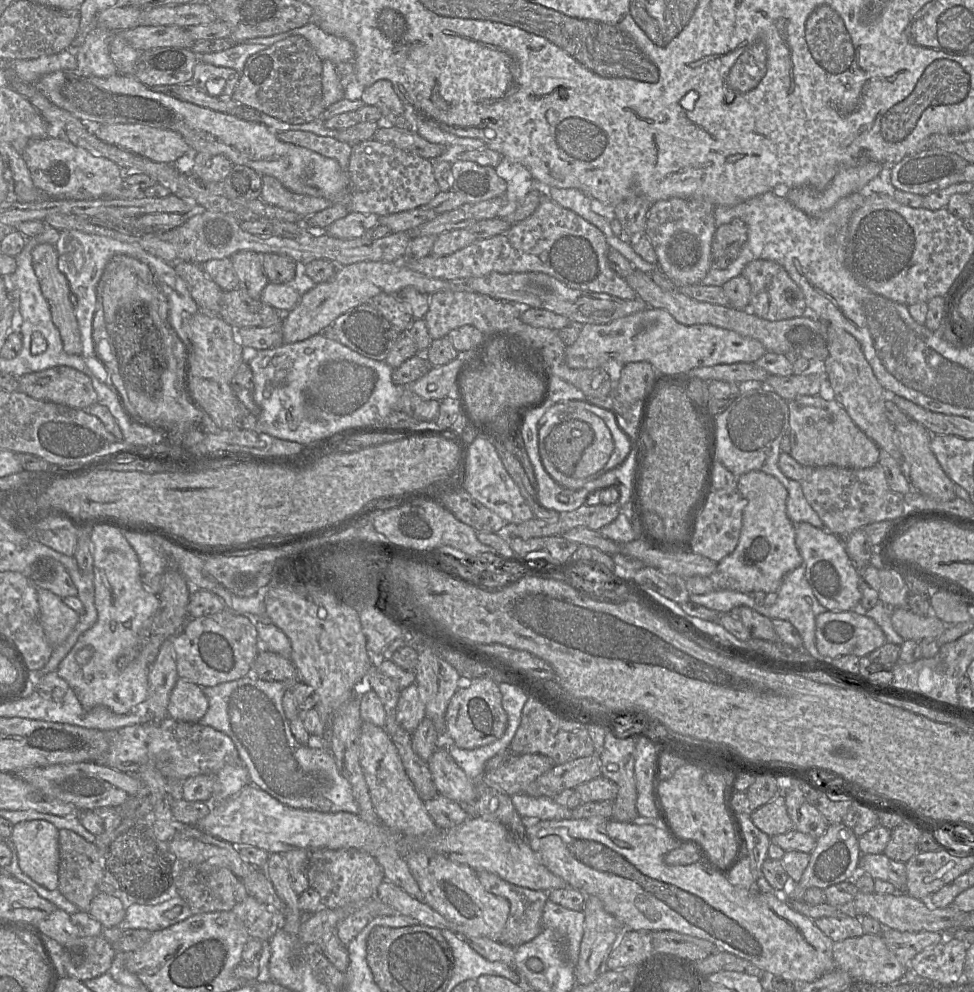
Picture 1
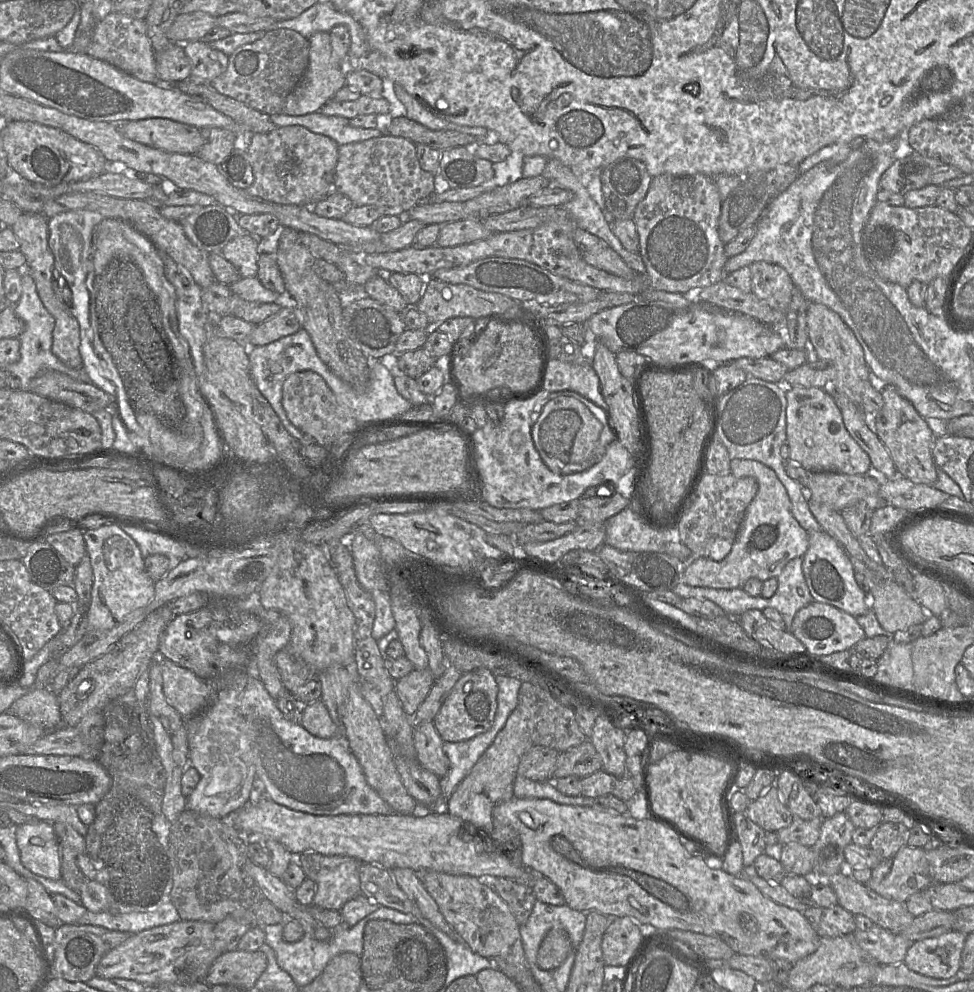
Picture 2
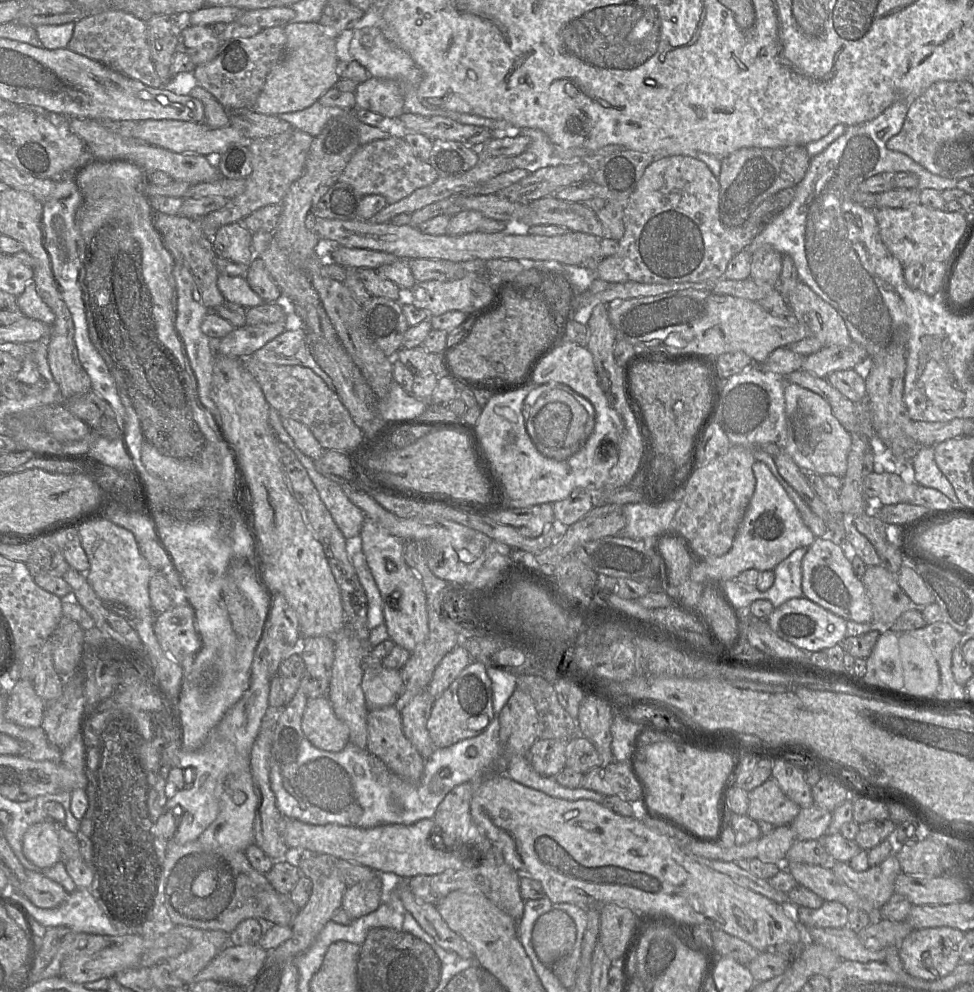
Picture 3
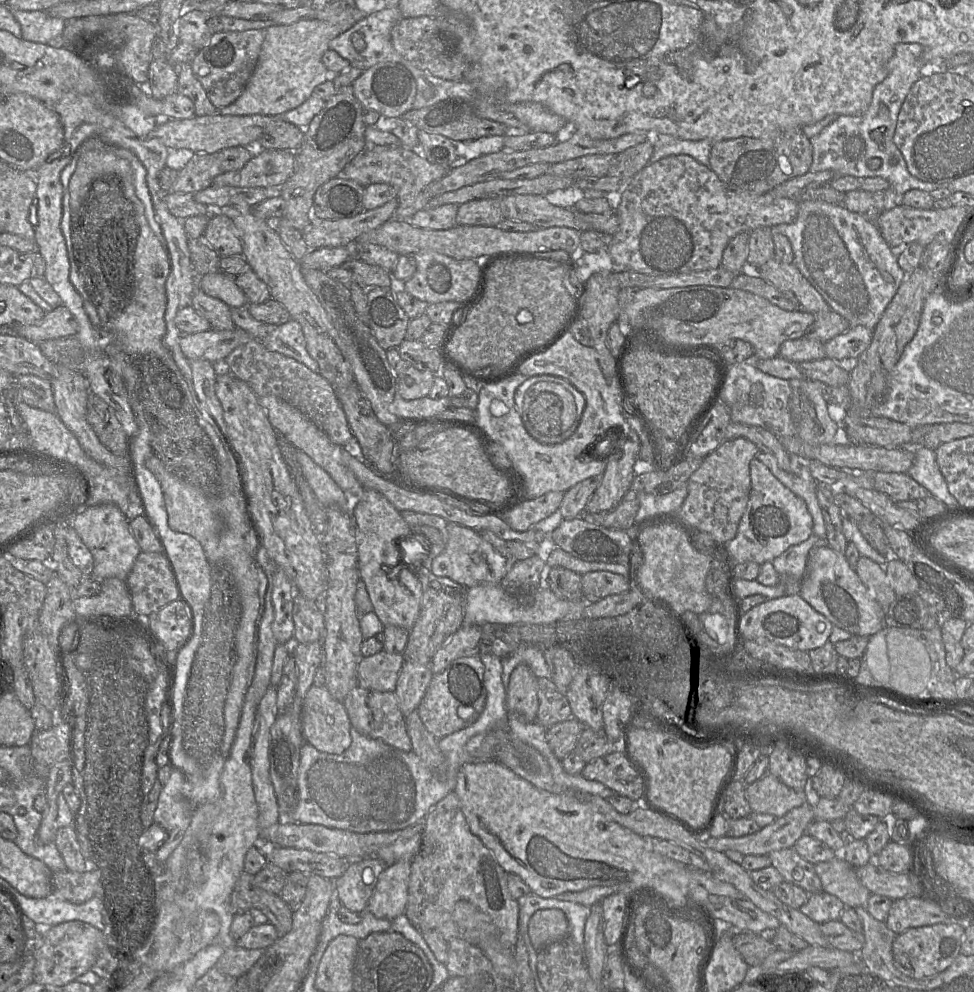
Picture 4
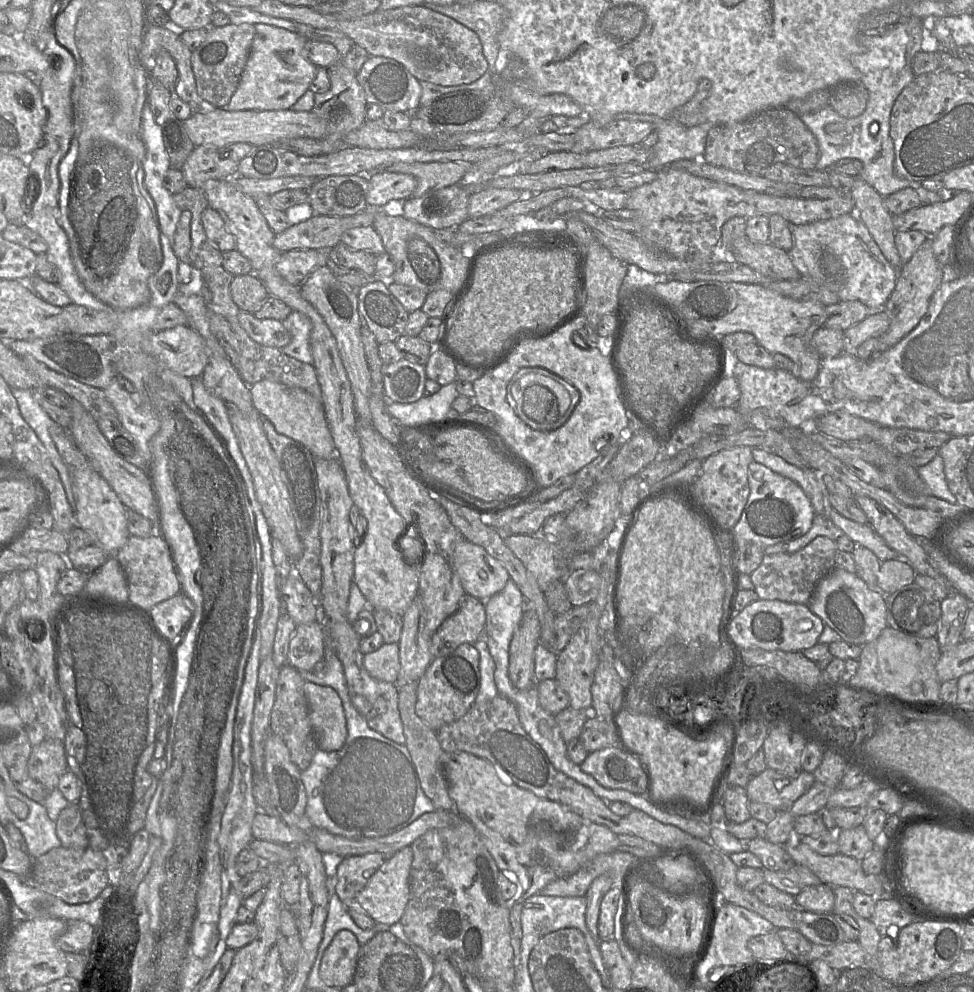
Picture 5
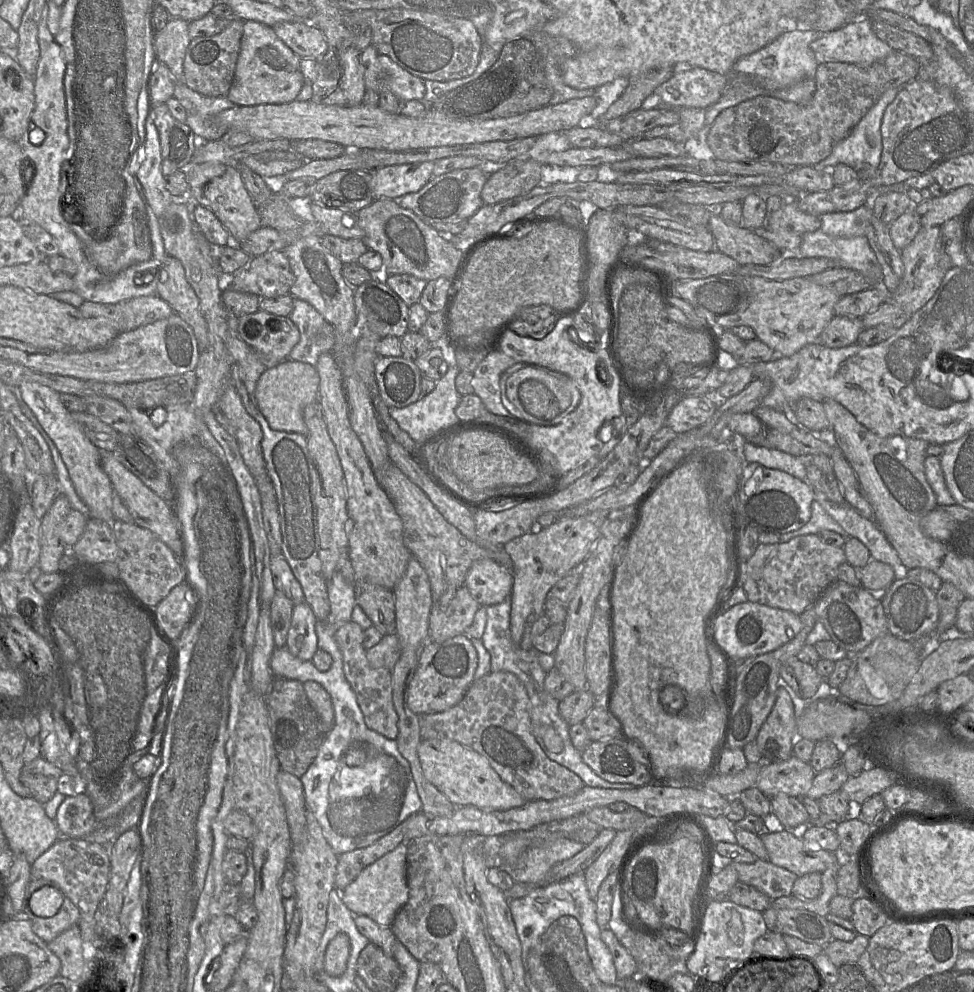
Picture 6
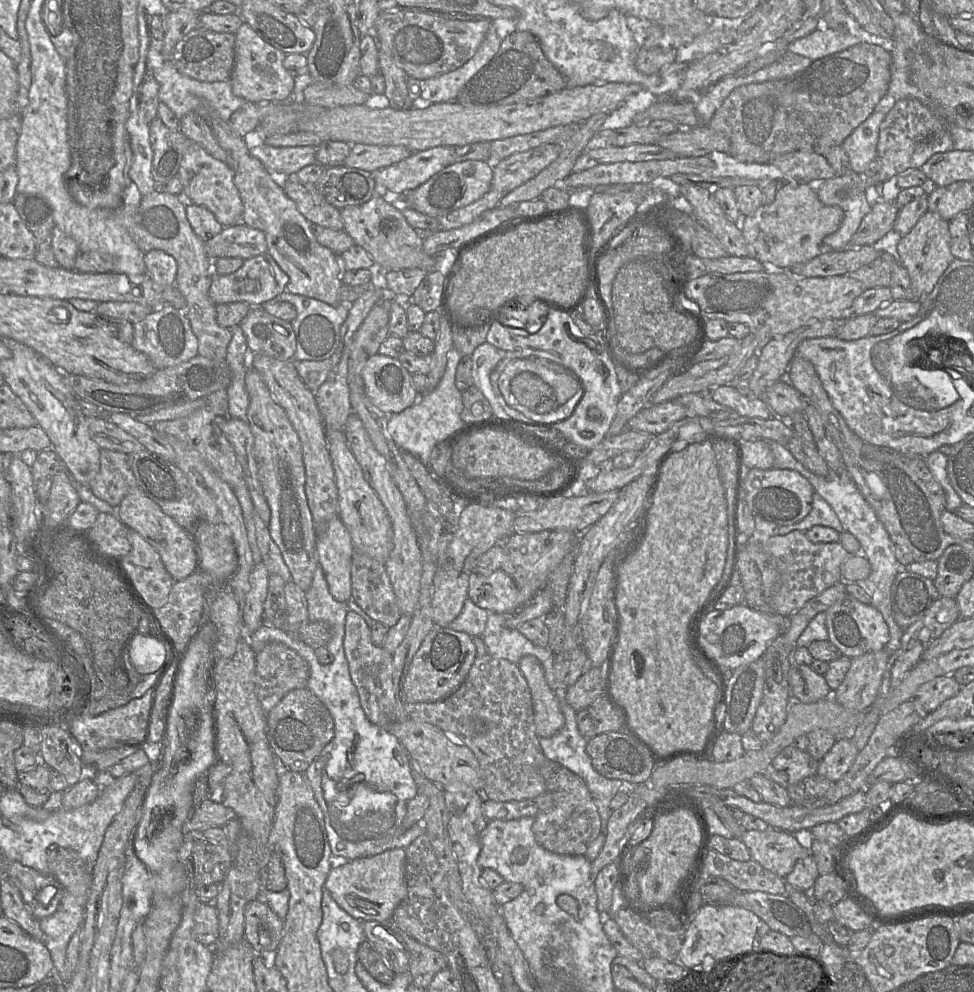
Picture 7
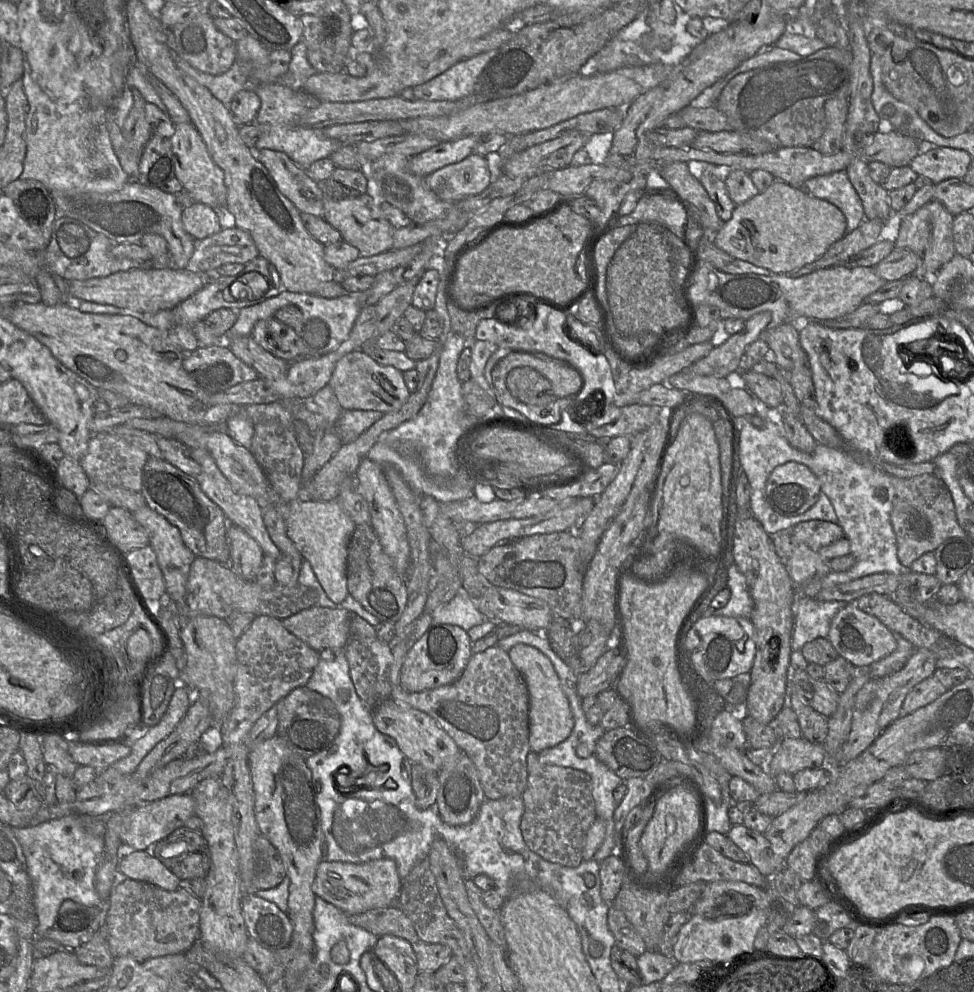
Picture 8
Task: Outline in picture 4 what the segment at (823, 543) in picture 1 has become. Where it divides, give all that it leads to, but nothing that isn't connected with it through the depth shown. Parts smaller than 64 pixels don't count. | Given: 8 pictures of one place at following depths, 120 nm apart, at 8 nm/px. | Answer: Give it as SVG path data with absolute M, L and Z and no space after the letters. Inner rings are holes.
M827 544L811 549L799 595L834 626L852 635L870 637L884 627L883 607L850 567L845 555L834 551Z

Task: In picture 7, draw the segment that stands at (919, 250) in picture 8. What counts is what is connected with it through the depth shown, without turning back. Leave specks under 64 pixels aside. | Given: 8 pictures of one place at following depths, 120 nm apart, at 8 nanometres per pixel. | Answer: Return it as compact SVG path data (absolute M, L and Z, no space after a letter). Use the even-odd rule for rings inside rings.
M928 210L912 230L901 237L897 246L897 258L909 274L914 299L922 300L932 292L939 278L954 260L951 253L949 221Z

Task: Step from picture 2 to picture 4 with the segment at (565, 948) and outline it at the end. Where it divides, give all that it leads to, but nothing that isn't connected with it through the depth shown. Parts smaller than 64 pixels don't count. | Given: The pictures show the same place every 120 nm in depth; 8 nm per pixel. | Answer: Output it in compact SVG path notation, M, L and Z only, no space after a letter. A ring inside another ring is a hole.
M556 908L538 910L529 920L528 934L534 949L540 951L569 935L568 919Z

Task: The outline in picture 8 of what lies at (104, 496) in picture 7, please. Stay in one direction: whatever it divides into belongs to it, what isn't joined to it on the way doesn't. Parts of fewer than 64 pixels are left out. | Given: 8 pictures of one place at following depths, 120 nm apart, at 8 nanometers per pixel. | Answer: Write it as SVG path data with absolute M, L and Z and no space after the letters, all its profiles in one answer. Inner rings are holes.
M98 432L91 436L88 449L79 461L89 481L100 481L131 491L142 489L142 471L149 455L126 440L107 433Z

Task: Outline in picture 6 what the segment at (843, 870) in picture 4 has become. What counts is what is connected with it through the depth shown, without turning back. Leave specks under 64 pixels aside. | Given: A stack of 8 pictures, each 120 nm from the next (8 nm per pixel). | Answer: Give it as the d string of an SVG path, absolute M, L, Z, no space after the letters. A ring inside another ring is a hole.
M757 859L754 863L731 862L737 871L738 881L752 886L771 900L792 894L798 876L768 860Z

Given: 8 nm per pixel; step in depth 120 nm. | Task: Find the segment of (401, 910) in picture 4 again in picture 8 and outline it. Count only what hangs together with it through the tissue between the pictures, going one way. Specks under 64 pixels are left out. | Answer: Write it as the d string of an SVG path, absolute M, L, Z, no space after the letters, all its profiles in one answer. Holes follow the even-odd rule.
M390 858L364 863L330 862L322 859L317 866L312 891L346 915L354 915L394 905L400 892L401 882L396 862Z

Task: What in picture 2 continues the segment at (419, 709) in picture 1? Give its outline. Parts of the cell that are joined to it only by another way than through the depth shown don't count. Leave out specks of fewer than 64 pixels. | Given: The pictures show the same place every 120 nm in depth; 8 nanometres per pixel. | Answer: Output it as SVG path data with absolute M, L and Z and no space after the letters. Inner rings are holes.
M413 669L395 682L395 690L404 713L412 719L435 682L431 671Z

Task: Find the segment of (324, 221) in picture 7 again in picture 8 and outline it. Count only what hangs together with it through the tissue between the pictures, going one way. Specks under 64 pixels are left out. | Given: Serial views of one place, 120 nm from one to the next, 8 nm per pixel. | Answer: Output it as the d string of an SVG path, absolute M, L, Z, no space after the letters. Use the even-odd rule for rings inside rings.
M254 148L254 154L268 170L280 192L301 212L323 218L322 183L309 177L285 153Z

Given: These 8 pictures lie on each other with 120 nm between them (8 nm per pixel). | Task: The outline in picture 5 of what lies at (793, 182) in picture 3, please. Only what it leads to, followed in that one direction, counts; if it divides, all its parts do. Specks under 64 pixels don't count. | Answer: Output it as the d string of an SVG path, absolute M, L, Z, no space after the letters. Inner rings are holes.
M781 106L763 110L741 122L710 125L702 159L712 165L761 176L765 169L776 163L784 163L805 170L814 170L819 157L820 150L816 137L797 114L787 107Z

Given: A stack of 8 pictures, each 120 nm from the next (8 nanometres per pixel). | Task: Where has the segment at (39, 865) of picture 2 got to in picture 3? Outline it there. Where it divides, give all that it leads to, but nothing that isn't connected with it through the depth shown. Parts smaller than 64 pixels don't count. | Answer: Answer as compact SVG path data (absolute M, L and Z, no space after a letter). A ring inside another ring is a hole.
M42 821L28 828L22 845L25 857L40 868L48 868L62 859L56 826L51 821Z

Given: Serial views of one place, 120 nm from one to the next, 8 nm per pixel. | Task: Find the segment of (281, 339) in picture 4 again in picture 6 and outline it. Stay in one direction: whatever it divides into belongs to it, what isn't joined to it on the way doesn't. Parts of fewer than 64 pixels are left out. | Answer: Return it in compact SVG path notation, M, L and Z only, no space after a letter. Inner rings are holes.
M294 298L294 308L289 318L300 333L299 342L289 354L290 360L315 366L321 354L332 352L334 328L311 304Z

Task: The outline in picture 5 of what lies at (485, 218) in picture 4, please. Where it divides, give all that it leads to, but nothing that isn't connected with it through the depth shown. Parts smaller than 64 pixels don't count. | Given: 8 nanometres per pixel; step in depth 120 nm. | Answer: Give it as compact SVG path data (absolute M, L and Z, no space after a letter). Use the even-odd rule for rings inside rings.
M486 187L472 193L469 198L468 214L471 218L492 215L513 202L521 199L523 193L519 190Z

